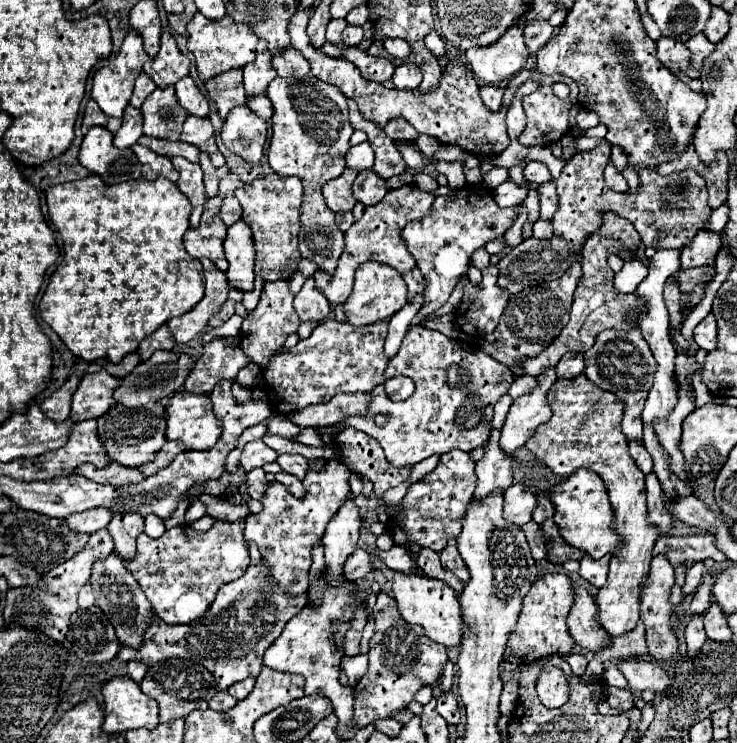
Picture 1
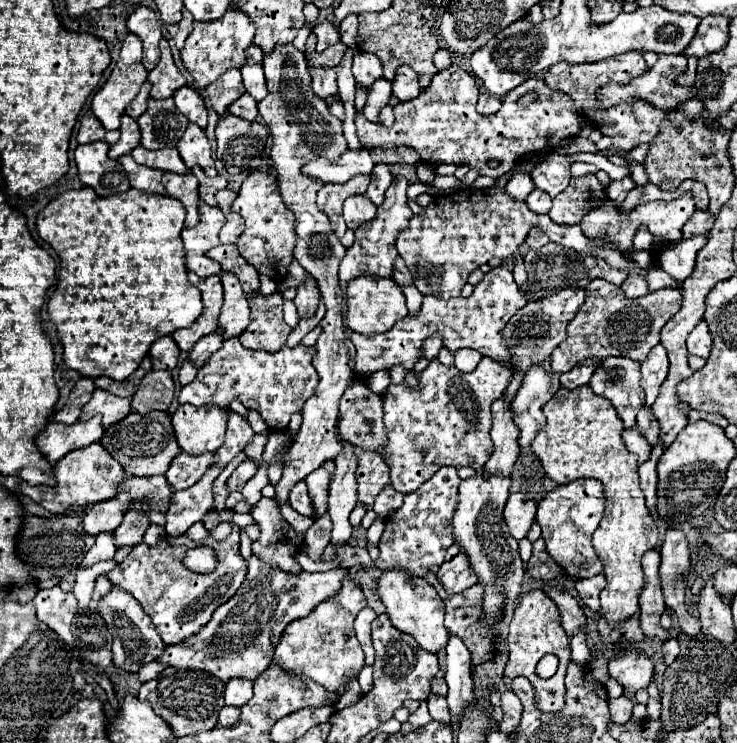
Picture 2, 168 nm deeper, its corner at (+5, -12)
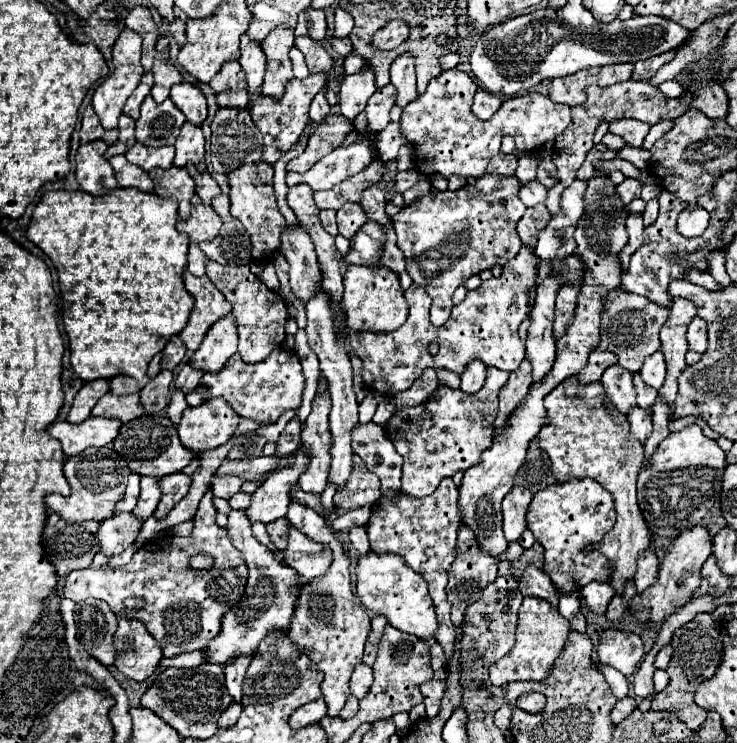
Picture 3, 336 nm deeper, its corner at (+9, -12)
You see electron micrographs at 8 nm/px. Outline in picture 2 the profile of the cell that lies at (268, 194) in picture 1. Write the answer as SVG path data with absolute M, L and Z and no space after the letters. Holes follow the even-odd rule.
M249 172L241 184L237 200L233 202L233 212L245 218L245 232L241 234L237 248L239 254L259 270L259 274L269 274L275 282L287 274L287 266L293 258L295 248L295 228L293 228L293 214L283 204L277 178L269 172Z

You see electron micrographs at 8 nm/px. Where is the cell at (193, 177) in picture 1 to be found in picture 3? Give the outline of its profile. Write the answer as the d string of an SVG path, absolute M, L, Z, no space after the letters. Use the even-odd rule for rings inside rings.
M173 166L169 170L153 168L149 172L149 176L155 182L155 194L157 196L177 198L179 216L181 216L181 220L187 220L187 216L191 214L191 198L195 194L195 182L187 174L187 170L185 168L177 168L177 166Z

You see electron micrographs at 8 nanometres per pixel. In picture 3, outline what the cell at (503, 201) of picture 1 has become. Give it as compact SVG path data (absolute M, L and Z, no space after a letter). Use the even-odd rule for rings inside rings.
M521 158L515 176L519 178L519 184L529 184L531 180L535 180L535 172L537 172L537 160L535 158Z

